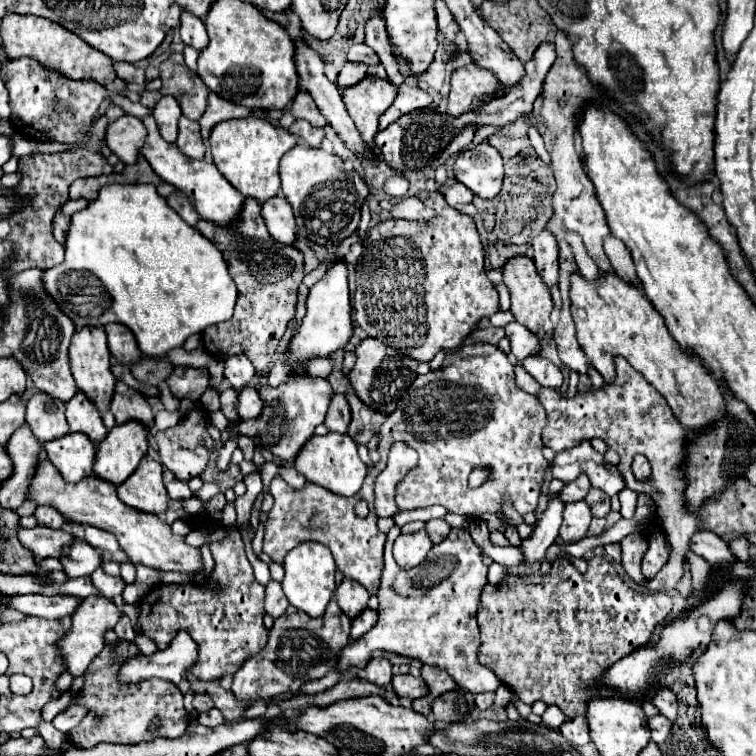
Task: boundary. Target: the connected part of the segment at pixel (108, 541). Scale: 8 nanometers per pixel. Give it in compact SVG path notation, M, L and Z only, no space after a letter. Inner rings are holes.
M86 526L86 542L98 550L106 550L106 552L116 552L120 546L118 546L118 540L110 534L110 532L104 532L104 530L98 530L94 526Z

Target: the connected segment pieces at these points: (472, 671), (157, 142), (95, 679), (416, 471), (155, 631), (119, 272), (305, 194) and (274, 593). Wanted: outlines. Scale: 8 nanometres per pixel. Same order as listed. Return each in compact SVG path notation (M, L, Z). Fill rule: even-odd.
M390 530L384 548L384 560L386 566L382 586L378 590L380 618L370 632L352 644L346 644L346 650L342 650L342 656L338 656L338 670L348 672L350 668L366 668L374 652L384 650L398 656L418 658L430 666L438 666L454 676L460 688L468 692L494 692L502 682L476 658L480 644L476 610L482 588L486 584L488 566L482 562L482 552L470 538L468 530L450 530L446 540L428 552L426 562L410 570L402 570L394 562Z
M152 114L145 117L142 122L147 130L147 137L140 154L150 162L154 172L162 180L166 180L168 184L172 184L178 190L182 190L192 200L192 204L194 204L194 208L196 208L196 212L198 212L198 216L202 220L210 220L216 226L226 226L226 224L236 222L238 220L238 212L242 212L242 204L244 204L246 198L230 182L226 182L226 178L218 172L218 168L214 164L208 164L208 162L190 160L178 150L178 146L168 144L160 136Z
M120 640L114 650L108 648L108 644L106 644L106 648L94 658L90 668L86 670L86 682L84 682L82 694L78 698L78 704L86 704L94 716L88 714L78 724L78 728L70 730L70 738L72 738L74 746L78 746L78 748L92 748L94 744L100 744L100 742L108 742L108 744L140 744L140 742L154 740L158 736L162 736L162 738L180 738L186 732L186 728L188 728L188 714L184 710L182 692L178 690L176 684L170 684L170 682L158 680L158 678L146 680L146 682L140 682L140 684L120 684L118 682L118 678L116 678L118 668L130 656L136 656L136 654L140 654L140 652L138 652L138 648L132 642Z
M464 344L456 352L446 354L440 370L418 376L404 392L398 408L380 428L382 438L378 452L382 460L374 466L374 474L370 476L378 476L382 468L386 468L390 446L402 440L420 456L416 468L412 468L396 488L396 502L402 510L442 504L454 514L480 518L484 512L498 514L500 498L508 494L514 508L524 516L536 510L548 470L540 436L544 424L546 414L542 404L536 396L516 386L514 366L508 356L492 344ZM464 414L492 414L492 418L484 422L482 416L482 426L466 434L468 420L464 418L468 416ZM478 466L488 466L492 480L480 488L470 488L468 474Z
M238 528L228 530L228 538L210 544L216 560L212 584L208 586L158 586L140 602L142 634L152 638L158 650L170 646L180 630L186 630L198 644L198 660L190 672L200 680L220 680L234 674L242 660L256 656L268 640L264 626L264 586L256 582L244 552Z
M112 184L112 186L106 186L100 190L98 198L88 204L88 208L76 212L72 216L72 224L70 224L68 236L66 236L66 260L50 270L44 270L44 284L46 284L46 290L52 296L52 300L64 310L64 314L68 314L74 320L76 326L80 326L80 328L82 326L98 326L98 324L104 326L108 322L126 324L134 332L140 350L148 358L164 358L168 350L182 346L188 336L202 334L208 326L230 320L232 312L234 312L234 304L236 304L236 294L238 294L236 284L234 284L232 276L228 274L228 266L222 258L222 252L218 252L218 248L214 248L214 244L208 238L204 238L196 228L188 226L174 210L170 210L166 200L156 192L156 188L152 184L132 184L132 186Z
M304 142L296 144L280 160L282 192L294 210L298 232L320 246L326 242L342 242L356 232L360 208L370 194L370 186L356 172L348 176L342 166L344 162L336 154L308 148Z
M270 580L266 584L266 612L272 618L278 618L278 616L282 616L286 612L286 608L288 608L288 600L286 600L286 596L282 592L280 582Z

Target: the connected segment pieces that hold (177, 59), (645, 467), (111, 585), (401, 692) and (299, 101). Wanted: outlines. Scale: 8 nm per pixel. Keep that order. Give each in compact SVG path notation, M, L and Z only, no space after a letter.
M174 52L168 60L160 64L160 78L160 94L174 96L186 118L200 120L206 108L208 88L206 84L202 84L200 76L186 66L184 56L180 52Z
M636 456L634 458L632 470L634 470L634 476L638 480L648 480L648 476L650 476L650 464L648 464L648 460L644 456Z
M98 568L94 571L94 574L92 574L92 582L94 582L94 586L100 590L100 594L106 596L106 598L120 596L120 594L124 592L124 586L126 586L120 576L118 576L118 578L108 576L102 568Z
M406 674L406 676L394 676L394 678L392 678L392 686L394 686L394 692L396 692L398 696L406 696L406 698L410 698L410 700L422 698L422 696L428 694L426 682L424 682L420 676L418 676L418 678L414 678L414 676L410 676L410 674Z
M298 92L298 94L296 94L290 112L292 112L292 116L294 116L296 120L308 120L308 122L310 122L312 126L316 126L316 128L324 128L324 126L328 124L326 118L324 118L324 116L320 114L320 110L316 108L314 100L312 100L306 92Z

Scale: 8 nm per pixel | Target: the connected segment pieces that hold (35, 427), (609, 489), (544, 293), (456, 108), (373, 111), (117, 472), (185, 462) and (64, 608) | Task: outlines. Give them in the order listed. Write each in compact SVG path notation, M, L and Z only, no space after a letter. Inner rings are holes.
M36 394L30 398L26 406L26 422L42 444L68 434L64 402L54 400L50 394Z
M582 440L574 448L560 452L554 458L552 474L562 482L570 482L576 480L580 474L586 474L592 486L600 488L608 496L616 496L622 488L626 488L618 466L606 462L606 458L598 454L588 440Z
M514 256L510 260L506 260L504 264L504 284L510 288L510 296L512 296L512 314L516 316L516 320L526 326L530 332L534 332L538 338L550 340L554 326L550 322L550 312L554 308L552 298L550 298L550 288L544 288L542 282L536 282L538 270L534 268L532 258L528 256Z
M478 64L462 66L452 74L452 88L450 88L446 114L458 118L464 112L480 108L482 104L492 100L492 94L498 88L500 86L494 72Z
M366 76L358 86L342 90L342 98L364 142L372 144L378 132L378 118L394 102L396 88L388 80Z
M138 422L114 426L98 444L94 476L110 484L122 484L146 456L148 430Z
M196 408L196 410L192 410L190 414L182 416L182 420L180 420L174 428L168 428L168 430L156 434L156 442L158 442L158 452L160 452L162 464L164 464L178 480L182 480L182 482L188 482L190 478L202 474L202 470L204 470L206 464L208 464L210 452L212 452L212 448L214 448L214 440L212 440L210 434L206 432L204 422L206 422L206 412L204 412L202 408Z
M16 594L16 596L4 596L4 606L12 610L20 610L28 616L40 616L46 620L62 620L64 616L72 616L78 608L78 598L74 596L44 596L44 594Z

